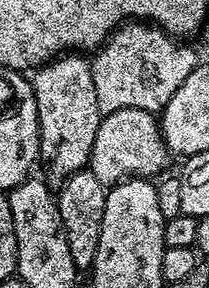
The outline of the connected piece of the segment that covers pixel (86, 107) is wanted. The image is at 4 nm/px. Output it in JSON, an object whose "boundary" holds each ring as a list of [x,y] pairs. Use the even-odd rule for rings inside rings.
{"boundary":[[[62,54],[36,69],[31,83],[39,114],[39,160],[42,165],[45,163],[44,175],[50,181],[64,182],[88,165],[101,125],[102,112],[95,96],[90,61],[81,54]]]}

